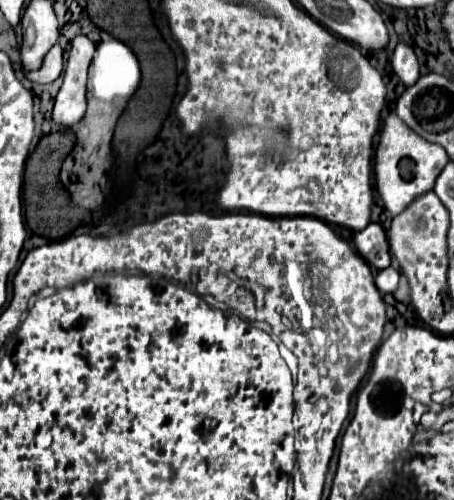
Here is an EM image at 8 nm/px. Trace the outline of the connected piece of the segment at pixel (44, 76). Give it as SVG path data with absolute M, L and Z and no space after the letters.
M54 44L46 52L42 66L38 70L24 70L24 76L36 84L50 84L60 76L60 72L62 72L62 48L60 44Z

